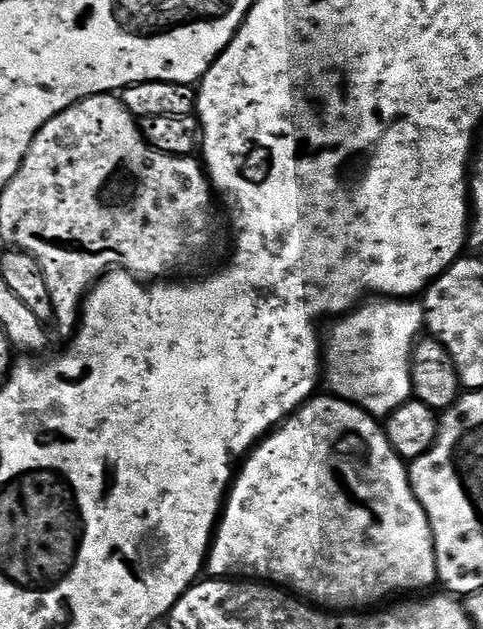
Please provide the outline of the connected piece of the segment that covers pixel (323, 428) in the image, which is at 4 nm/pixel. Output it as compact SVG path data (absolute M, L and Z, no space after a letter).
M314 395L312 400L308 400L303 407L297 409L284 424L278 424L238 467L233 477L233 487L229 489L229 495L225 498L221 519L217 521L217 531L213 533L213 544L209 548L207 561L208 575L213 578L236 578L242 582L264 582L282 590L290 588L291 591L298 592L293 594L304 598L310 605L320 606L325 610L361 610L366 606L377 606L388 601L393 598L388 596L393 596L396 592L417 594L420 593L417 592L420 588L436 585L437 559L431 522L411 490L406 461L402 460L399 454L395 454L378 417L370 416L359 406L340 400L338 396L321 395Z

